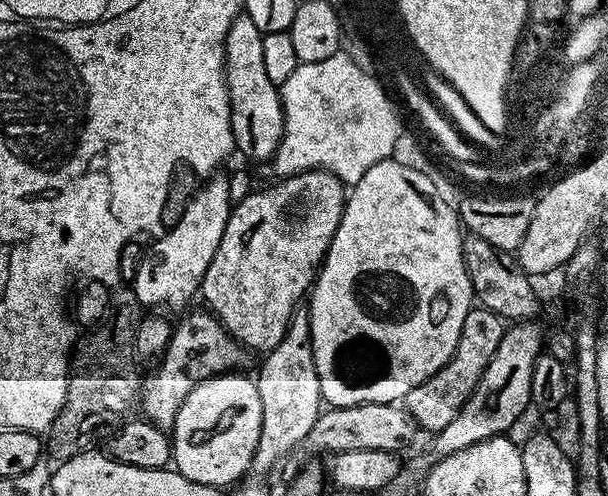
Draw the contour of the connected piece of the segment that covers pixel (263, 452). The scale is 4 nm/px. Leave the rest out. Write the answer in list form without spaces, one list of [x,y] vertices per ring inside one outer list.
[[[298,306],[287,325],[283,341],[279,341],[279,345],[275,345],[275,349],[267,352],[262,359],[265,360],[261,363],[261,372],[255,375],[255,382],[263,405],[263,425],[252,470],[268,473],[284,455],[291,453],[291,449],[303,441],[303,437],[307,437],[311,425],[315,425],[323,410],[319,373],[315,369],[311,349],[308,306]]]

